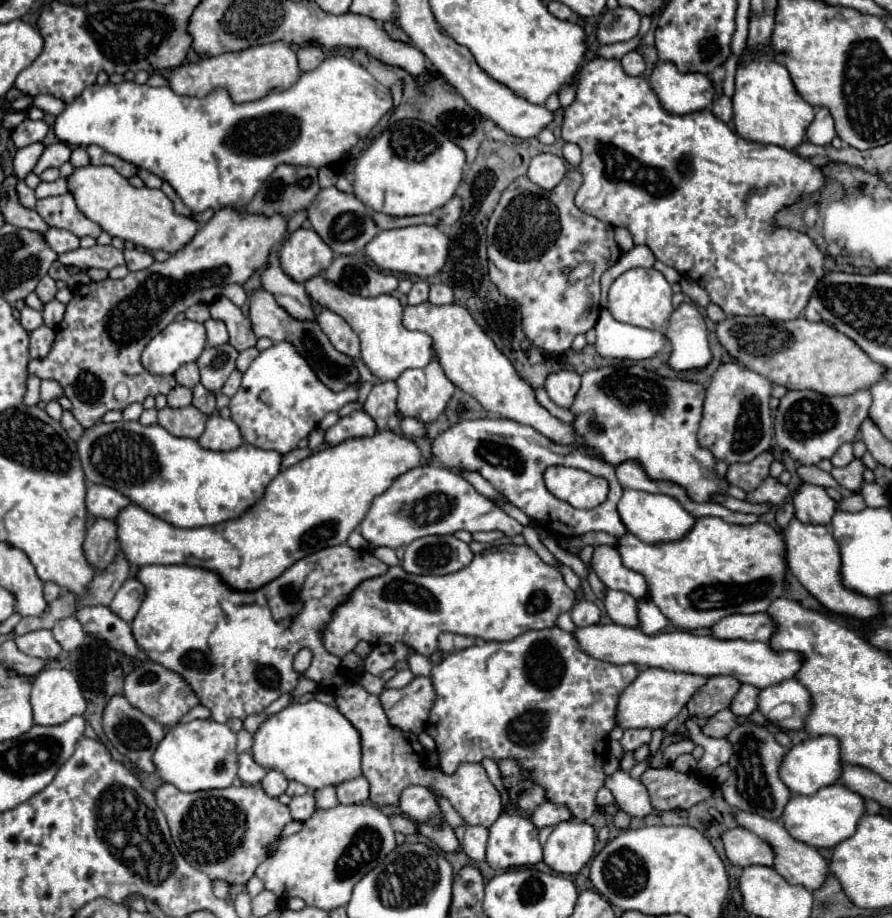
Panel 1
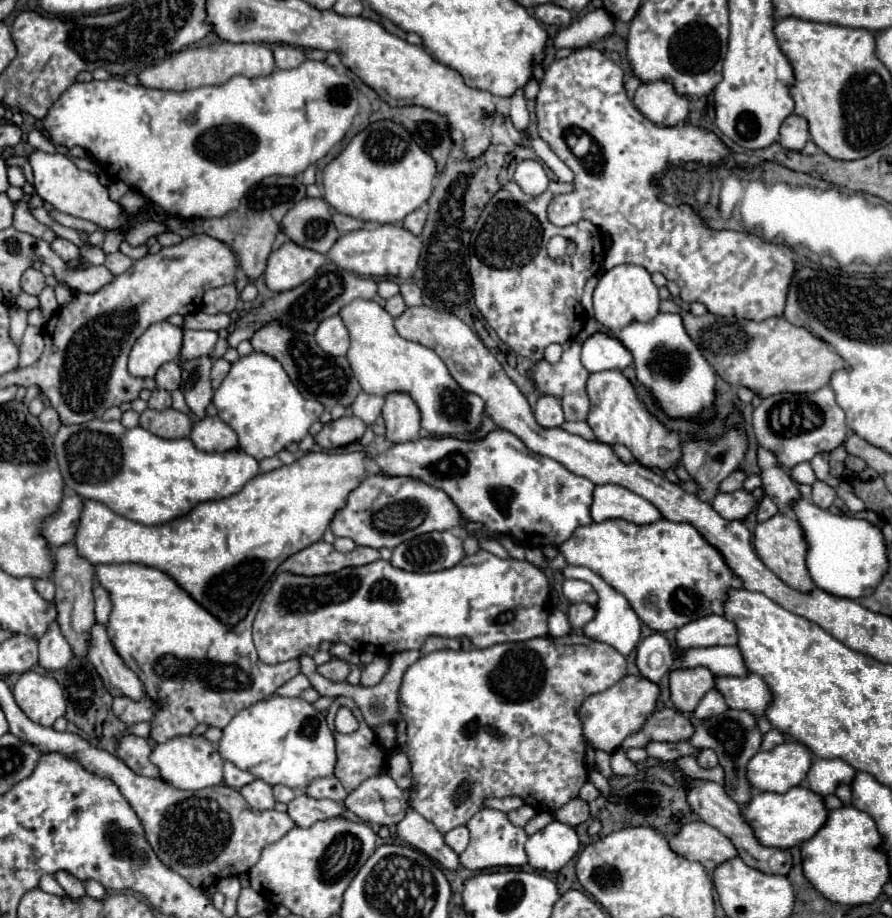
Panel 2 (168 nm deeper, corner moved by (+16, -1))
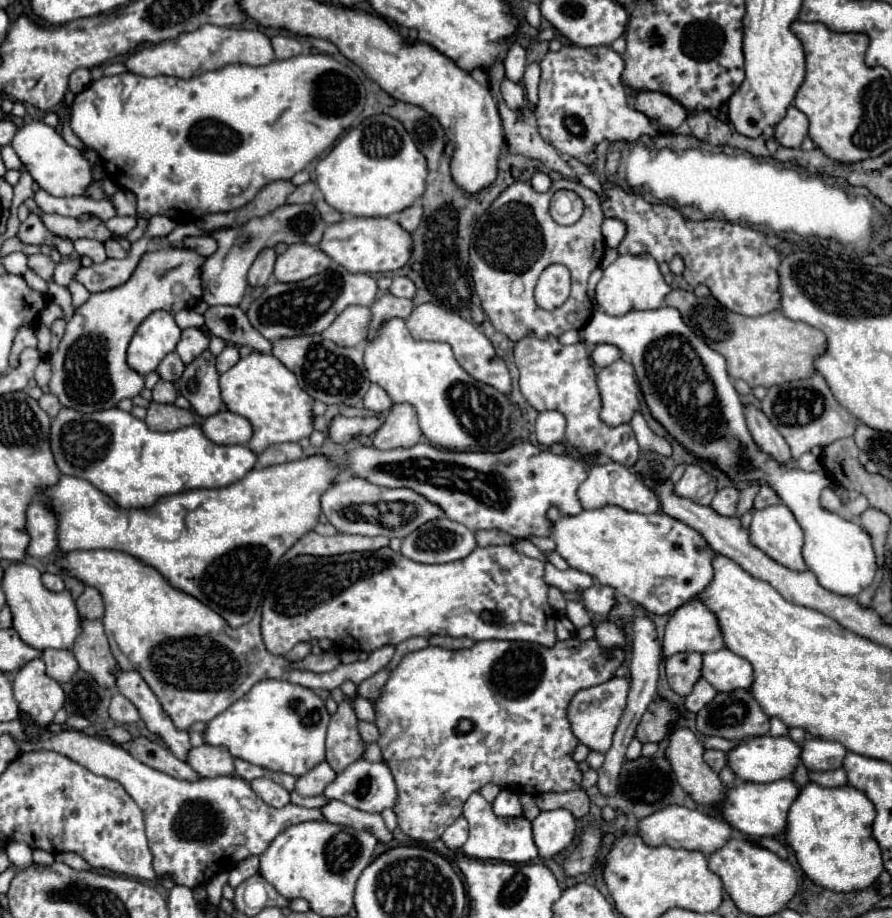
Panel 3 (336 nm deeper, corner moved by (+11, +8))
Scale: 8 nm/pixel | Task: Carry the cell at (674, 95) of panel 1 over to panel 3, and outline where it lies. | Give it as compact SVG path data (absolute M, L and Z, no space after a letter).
M641 90L635 96L635 108L663 128L677 128L687 118L687 110L663 92Z

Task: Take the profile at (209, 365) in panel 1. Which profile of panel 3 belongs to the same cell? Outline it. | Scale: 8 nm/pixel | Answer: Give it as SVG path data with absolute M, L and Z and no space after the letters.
M205 350L183 372L179 392L191 402L199 416L213 416L219 412L223 400L219 394L219 374L215 370L215 356Z

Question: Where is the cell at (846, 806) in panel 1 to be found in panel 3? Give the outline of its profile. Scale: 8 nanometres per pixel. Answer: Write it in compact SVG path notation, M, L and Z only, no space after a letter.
M783 778L783 780L767 782L767 784L745 782L745 784L733 786L733 788L727 790L725 800L721 802L723 820L731 828L743 832L749 838L783 834L787 830L787 810L793 804L793 798L797 798L799 792L801 792L801 788L791 778Z

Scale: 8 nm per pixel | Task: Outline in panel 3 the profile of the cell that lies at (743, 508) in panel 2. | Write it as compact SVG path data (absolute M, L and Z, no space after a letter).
M727 486L715 494L711 508L723 516L733 516L737 510L737 500L739 500L739 490L735 486Z

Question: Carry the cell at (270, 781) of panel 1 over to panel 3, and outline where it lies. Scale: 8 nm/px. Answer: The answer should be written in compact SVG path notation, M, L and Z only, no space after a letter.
M267 776L255 778L255 780L251 782L251 788L253 788L255 794L257 794L263 802L267 802L269 806L281 808L281 806L289 804L289 792L287 792L283 786L275 784L275 782L273 782L271 778L267 778Z

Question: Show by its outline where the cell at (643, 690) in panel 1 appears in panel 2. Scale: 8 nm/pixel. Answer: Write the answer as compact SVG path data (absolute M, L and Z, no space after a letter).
M632 675L620 679L616 685L612 685L602 693L590 695L578 709L578 717L584 727L584 739L588 741L590 747L598 751L614 753L628 735L640 731L640 727L656 709L658 695L660 695L660 689L656 683L644 677L632 677Z

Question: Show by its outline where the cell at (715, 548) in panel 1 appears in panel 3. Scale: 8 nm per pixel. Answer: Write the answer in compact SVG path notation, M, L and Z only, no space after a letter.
M605 506L599 510L583 510L577 516L561 516L555 508L551 508L549 520L553 522L553 540L557 544L557 552L569 562L571 568L587 572L605 586L613 586L619 594L623 594L627 600L631 600L635 606L641 606L649 614L673 614L683 604L697 600L713 580L711 562L715 558L715 552L707 546L707 540L685 522L675 520L663 512L637 514L619 506Z

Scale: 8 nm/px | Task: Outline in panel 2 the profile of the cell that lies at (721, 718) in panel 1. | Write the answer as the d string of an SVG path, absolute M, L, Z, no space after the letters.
M662 707L656 709L644 727L630 735L624 743L622 749L628 751L630 747L646 747L650 741L664 741L664 743L678 743L678 741L688 741L694 733L692 723L688 721L686 715L672 707Z

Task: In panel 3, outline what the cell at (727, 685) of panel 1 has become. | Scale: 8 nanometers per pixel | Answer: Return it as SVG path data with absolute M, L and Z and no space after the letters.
M673 654L665 662L667 680L673 692L679 696L689 696L695 682L701 678L703 656L701 654Z

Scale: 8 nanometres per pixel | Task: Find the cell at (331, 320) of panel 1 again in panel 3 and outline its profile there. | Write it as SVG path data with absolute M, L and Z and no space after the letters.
M347 306L327 330L323 338L329 338L337 346L357 346L367 336L367 326L371 322L371 310L365 306Z

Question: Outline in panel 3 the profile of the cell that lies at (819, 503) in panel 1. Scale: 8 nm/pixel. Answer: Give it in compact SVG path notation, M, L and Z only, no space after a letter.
M753 406L745 408L745 416L747 416L747 428L759 450L769 454L775 462L787 466L791 462L789 446L785 438L777 432L777 428L769 422L769 418L765 418L765 414Z

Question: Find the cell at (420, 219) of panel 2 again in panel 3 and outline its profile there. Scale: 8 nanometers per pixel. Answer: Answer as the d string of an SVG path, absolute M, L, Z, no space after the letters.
M417 202L417 204L405 208L405 210L399 214L399 224L401 224L407 232L413 232L413 230L419 226L421 218L423 218L423 206Z

